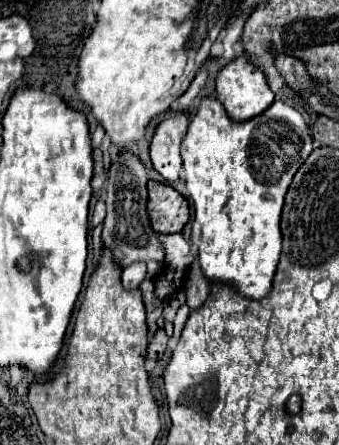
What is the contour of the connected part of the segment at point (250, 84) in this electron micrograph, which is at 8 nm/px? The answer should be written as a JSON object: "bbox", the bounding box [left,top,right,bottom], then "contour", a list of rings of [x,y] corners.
{"bbox":[215,55,275,121],"contour":[[[239,55],[237,59],[233,59],[231,63],[227,63],[215,81],[217,87],[217,99],[223,103],[225,111],[231,115],[231,119],[235,121],[247,121],[259,113],[263,113],[275,99],[273,91],[267,85],[267,77],[263,75],[263,71],[259,71],[259,67],[255,67],[247,55]]]}

